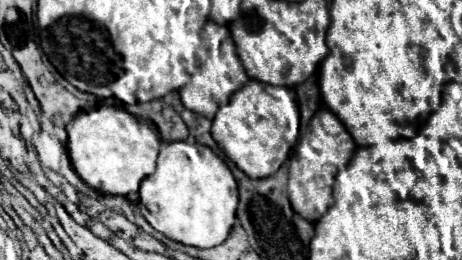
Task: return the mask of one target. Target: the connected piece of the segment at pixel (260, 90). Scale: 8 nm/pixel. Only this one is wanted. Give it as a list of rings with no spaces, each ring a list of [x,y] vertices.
[[[250,80],[242,86],[226,106],[222,106],[212,120],[212,138],[222,148],[228,160],[232,160],[246,176],[266,178],[272,176],[282,162],[289,158],[297,143],[300,128],[300,112],[296,94],[290,88],[260,84]]]

